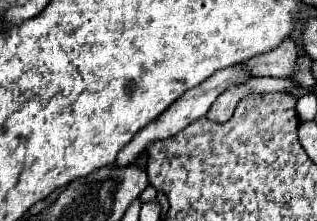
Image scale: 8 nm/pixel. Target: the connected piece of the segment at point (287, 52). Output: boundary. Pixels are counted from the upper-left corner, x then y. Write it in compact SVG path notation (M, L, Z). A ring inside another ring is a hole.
M286 38L286 42L278 44L274 50L268 50L266 54L258 54L258 58L250 58L246 62L240 62L250 70L254 76L270 76L270 78L290 78L298 60L298 46L292 38Z

